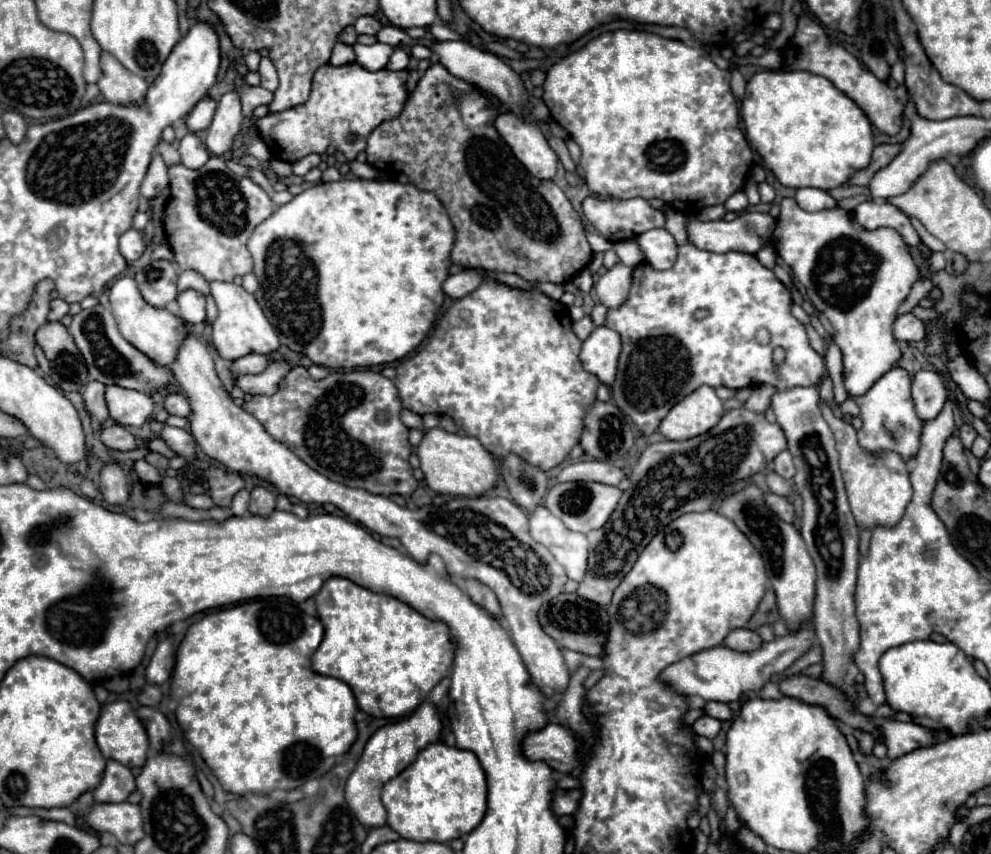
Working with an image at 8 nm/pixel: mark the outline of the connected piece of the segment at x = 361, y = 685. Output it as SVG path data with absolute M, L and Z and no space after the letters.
M332 577L316 595L316 609L320 621L324 615L324 639L312 655L312 669L320 675L330 675L348 683L358 707L372 717L390 719L410 715L452 667L454 645L450 641L448 625L444 621L432 621L424 617L392 595L368 591L344 577Z

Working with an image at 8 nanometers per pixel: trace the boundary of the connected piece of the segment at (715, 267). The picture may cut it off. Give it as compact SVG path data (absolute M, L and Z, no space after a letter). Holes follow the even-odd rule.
M688 241L686 245L678 247L676 263L666 271L656 271L648 267L648 263L640 263L634 269L628 301L618 309L608 311L606 325L622 337L622 353L616 383L612 385L612 397L624 415L628 415L644 435L654 433L672 405L680 403L702 385L714 389L772 385L776 391L788 391L798 385L816 385L826 373L824 357L810 347L804 325L792 315L790 291L776 279L772 269L764 267L750 253L728 251L720 255L702 251ZM700 311L706 311L706 315L700 317ZM776 347L786 351L786 361L780 371L774 369L772 373L772 349ZM656 381L670 381L670 401L666 391L668 383Z

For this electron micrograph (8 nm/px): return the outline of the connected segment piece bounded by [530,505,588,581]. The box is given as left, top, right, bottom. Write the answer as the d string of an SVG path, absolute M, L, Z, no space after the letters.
M544 505L536 507L536 511L530 515L530 535L536 539L536 543L542 543L552 551L572 581L584 579L588 559L586 535L568 531L564 523L560 523L560 519L556 519Z

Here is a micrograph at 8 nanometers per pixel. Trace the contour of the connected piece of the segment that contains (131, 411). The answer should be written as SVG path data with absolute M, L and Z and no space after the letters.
M118 385L106 387L106 403L110 409L110 417L120 425L140 427L150 419L154 411L154 401L148 393L124 389Z

